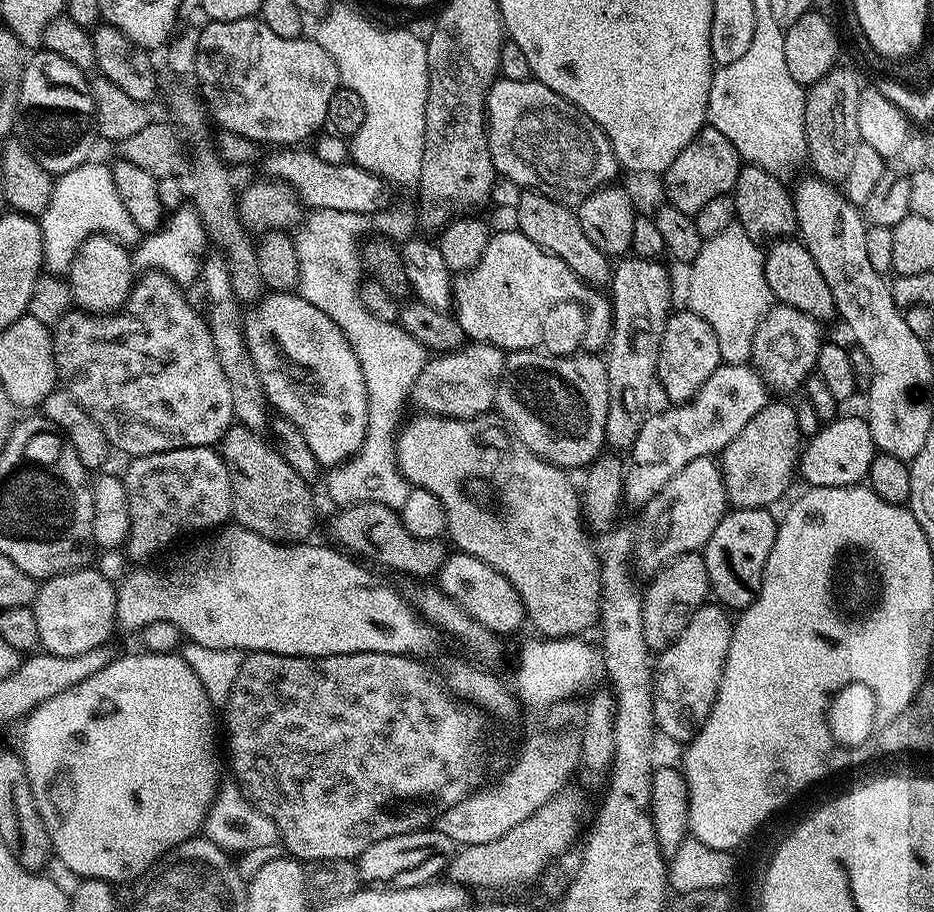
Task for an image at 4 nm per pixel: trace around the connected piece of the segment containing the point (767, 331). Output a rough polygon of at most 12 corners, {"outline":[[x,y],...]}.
{"outline":[[776,302],[751,365],[773,393],[803,389],[821,321]]}

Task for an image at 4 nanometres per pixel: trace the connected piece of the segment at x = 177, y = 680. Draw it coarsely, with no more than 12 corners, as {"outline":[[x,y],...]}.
{"outline":[[180,654],[42,702],[22,755],[55,859],[139,881],[222,783]]}

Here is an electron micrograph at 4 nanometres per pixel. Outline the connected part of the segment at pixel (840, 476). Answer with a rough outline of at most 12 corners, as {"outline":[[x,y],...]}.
{"outline":[[863,415],[827,421],[803,445],[805,485],[861,483],[878,451]]}

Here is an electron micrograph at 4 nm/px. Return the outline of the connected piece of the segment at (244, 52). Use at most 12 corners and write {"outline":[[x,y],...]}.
{"outline":[[259,18],[199,29],[217,129],[300,146],[341,87],[315,39]]}

